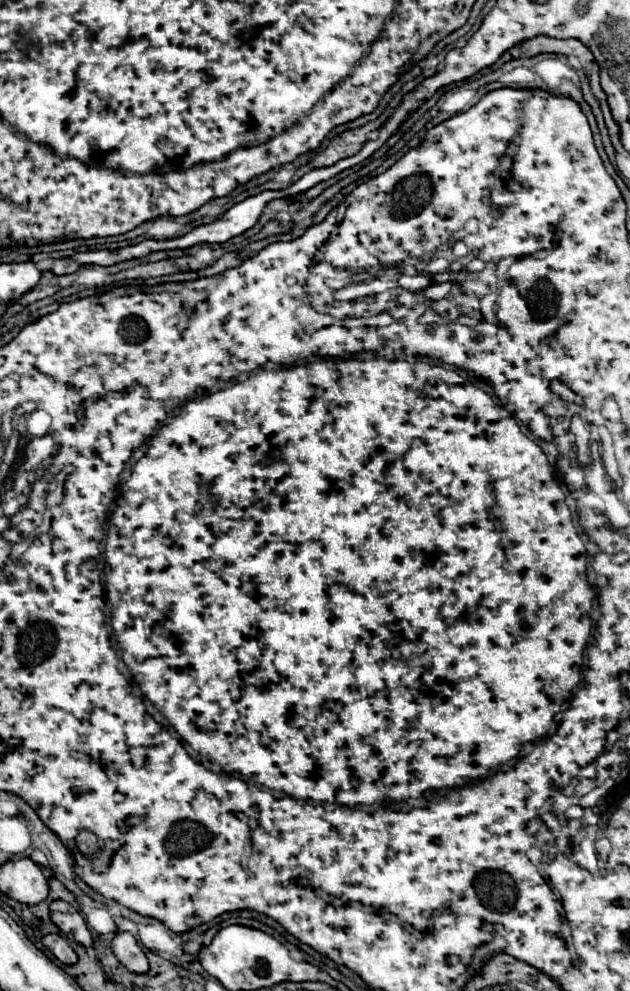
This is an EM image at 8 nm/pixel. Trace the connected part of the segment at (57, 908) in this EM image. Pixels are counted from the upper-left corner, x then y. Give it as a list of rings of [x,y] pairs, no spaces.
[[[54,900],[50,904],[50,918],[60,928],[62,934],[72,934],[76,942],[80,942],[84,948],[92,946],[92,934],[82,918],[82,914],[70,906],[64,900]]]

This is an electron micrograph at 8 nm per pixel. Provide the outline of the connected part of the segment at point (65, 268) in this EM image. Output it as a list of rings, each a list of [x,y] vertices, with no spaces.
[[[62,258],[62,260],[56,260],[54,266],[52,266],[52,272],[54,274],[72,274],[78,270],[78,264],[72,260],[72,258]]]

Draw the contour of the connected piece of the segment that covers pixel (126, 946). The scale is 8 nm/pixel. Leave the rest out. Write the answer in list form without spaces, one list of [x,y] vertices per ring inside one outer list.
[[[118,932],[114,936],[110,948],[112,948],[114,956],[120,960],[120,964],[126,966],[130,972],[136,972],[136,974],[148,972],[148,958],[132,934]]]

